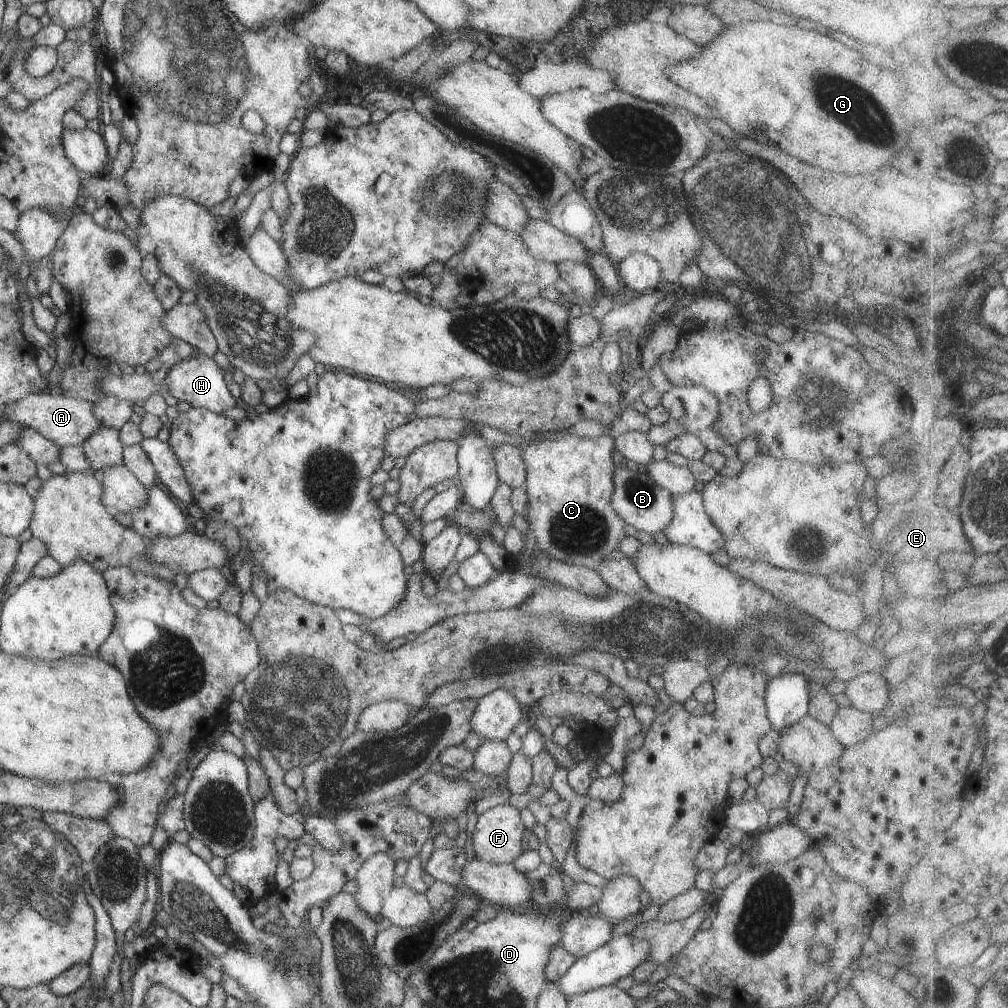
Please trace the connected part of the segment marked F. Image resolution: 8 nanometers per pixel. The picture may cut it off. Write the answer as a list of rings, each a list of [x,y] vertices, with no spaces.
[[[504,803],[477,817],[472,832],[475,858],[494,865],[509,864],[519,856],[524,830],[519,810]]]

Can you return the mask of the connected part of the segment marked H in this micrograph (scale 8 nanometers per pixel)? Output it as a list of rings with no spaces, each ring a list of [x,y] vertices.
[[[203,354],[178,360],[173,364],[166,372],[164,386],[166,394],[173,396],[177,401],[183,400],[191,407],[201,407],[217,414],[239,403],[231,397],[227,384],[223,381],[222,370],[218,368],[214,359]]]

